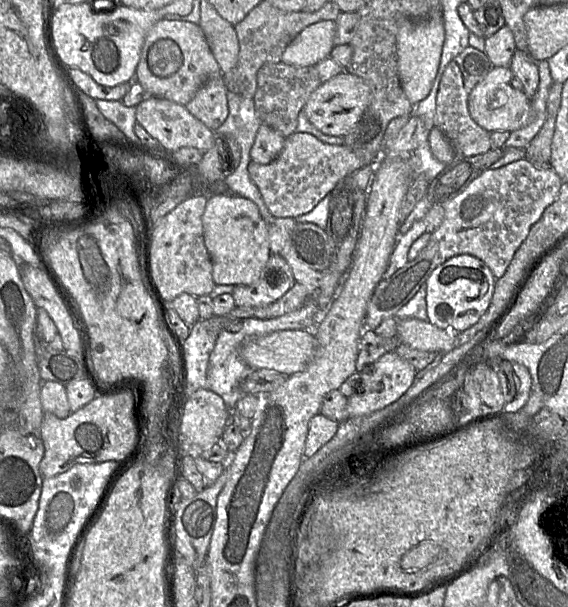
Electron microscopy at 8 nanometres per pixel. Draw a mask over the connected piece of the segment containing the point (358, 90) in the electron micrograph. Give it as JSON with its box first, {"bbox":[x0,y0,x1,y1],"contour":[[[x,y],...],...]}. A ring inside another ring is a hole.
{"bbox":[303,71,371,137],"contour":[[[342,71],[321,83],[309,96],[303,110],[310,123],[320,132],[335,137],[348,135],[371,101],[370,86],[362,78]]]}

